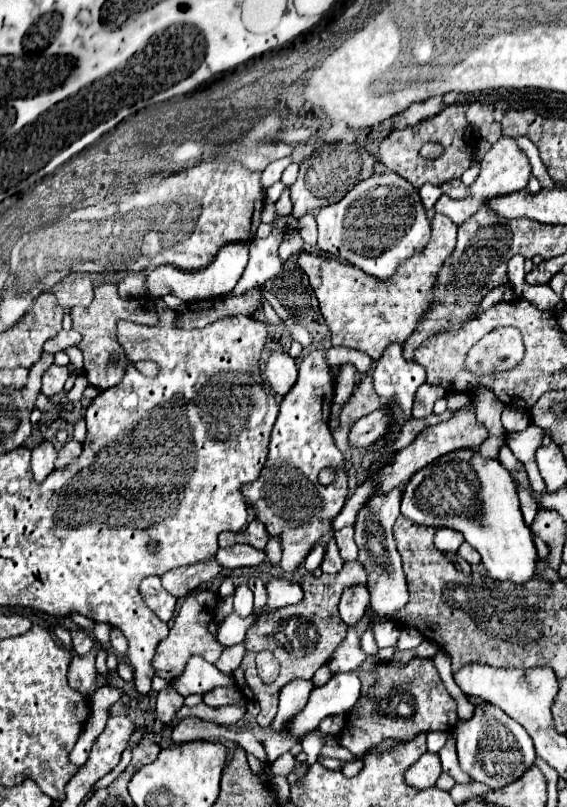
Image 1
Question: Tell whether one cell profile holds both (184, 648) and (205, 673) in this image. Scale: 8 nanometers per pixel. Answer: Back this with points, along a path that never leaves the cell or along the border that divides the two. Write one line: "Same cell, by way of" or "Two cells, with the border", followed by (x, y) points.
Two cells, with the border (171, 683), (174, 683), (174, 680), (182, 675), (191, 657), (199, 656), (215, 664)

